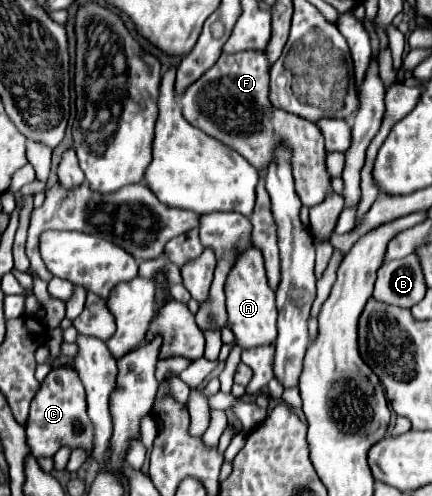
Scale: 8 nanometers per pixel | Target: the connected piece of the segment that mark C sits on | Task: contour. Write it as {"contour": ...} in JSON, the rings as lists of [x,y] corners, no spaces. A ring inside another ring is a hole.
{"contour":[[[52,367],[42,381],[36,397],[32,399],[28,421],[26,421],[26,443],[34,457],[54,457],[60,447],[84,449],[86,457],[94,449],[94,427],[86,413],[86,389],[72,367]]]}

